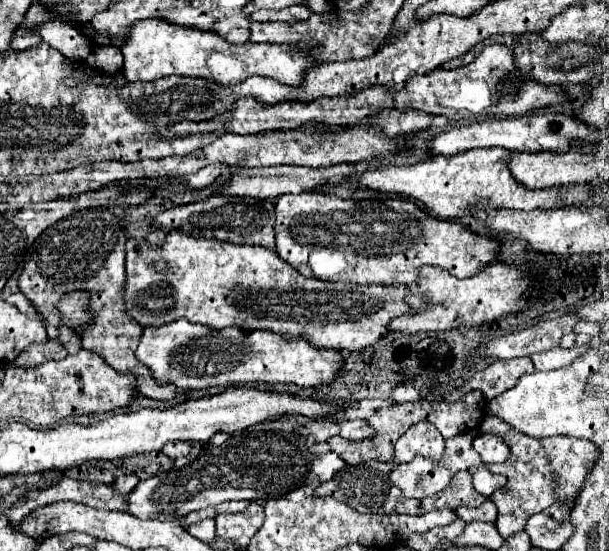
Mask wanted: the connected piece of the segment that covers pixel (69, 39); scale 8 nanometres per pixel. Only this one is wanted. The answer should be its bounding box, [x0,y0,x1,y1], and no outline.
[37,22,93,60]

